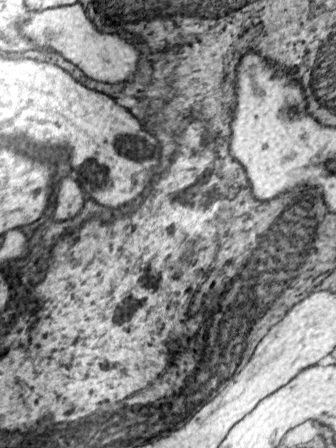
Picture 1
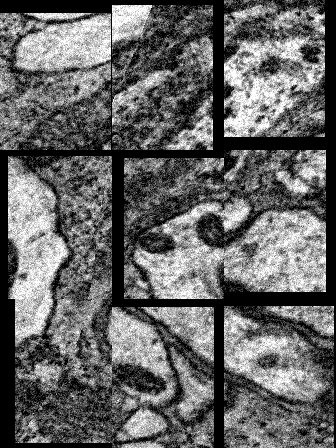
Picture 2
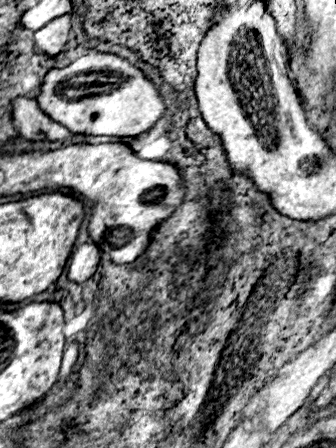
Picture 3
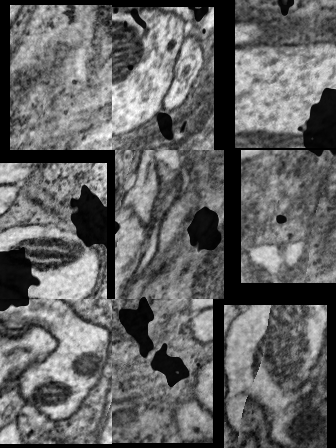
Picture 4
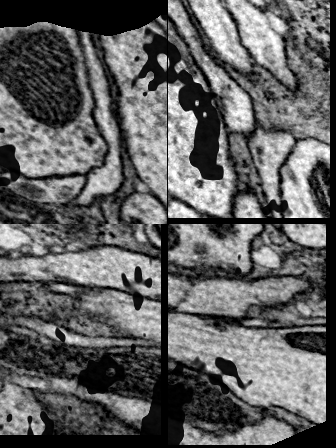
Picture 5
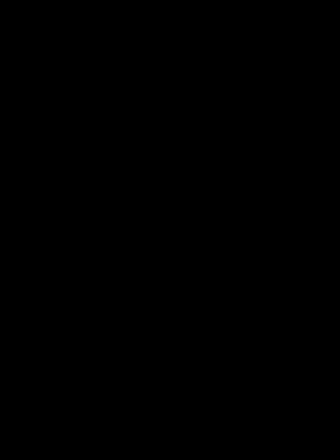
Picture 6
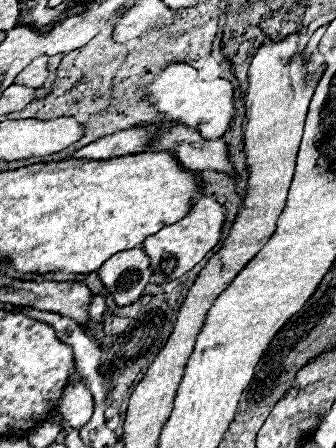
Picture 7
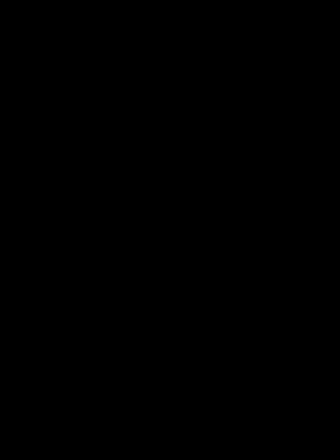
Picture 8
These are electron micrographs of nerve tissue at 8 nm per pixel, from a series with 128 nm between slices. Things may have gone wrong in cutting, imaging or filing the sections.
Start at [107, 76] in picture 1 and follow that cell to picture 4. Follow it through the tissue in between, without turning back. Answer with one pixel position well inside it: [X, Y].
[64, 285]

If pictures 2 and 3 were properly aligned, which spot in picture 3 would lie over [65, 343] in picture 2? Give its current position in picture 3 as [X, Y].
[170, 86]

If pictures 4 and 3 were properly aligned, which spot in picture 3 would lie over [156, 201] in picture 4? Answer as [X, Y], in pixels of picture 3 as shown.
[241, 210]

